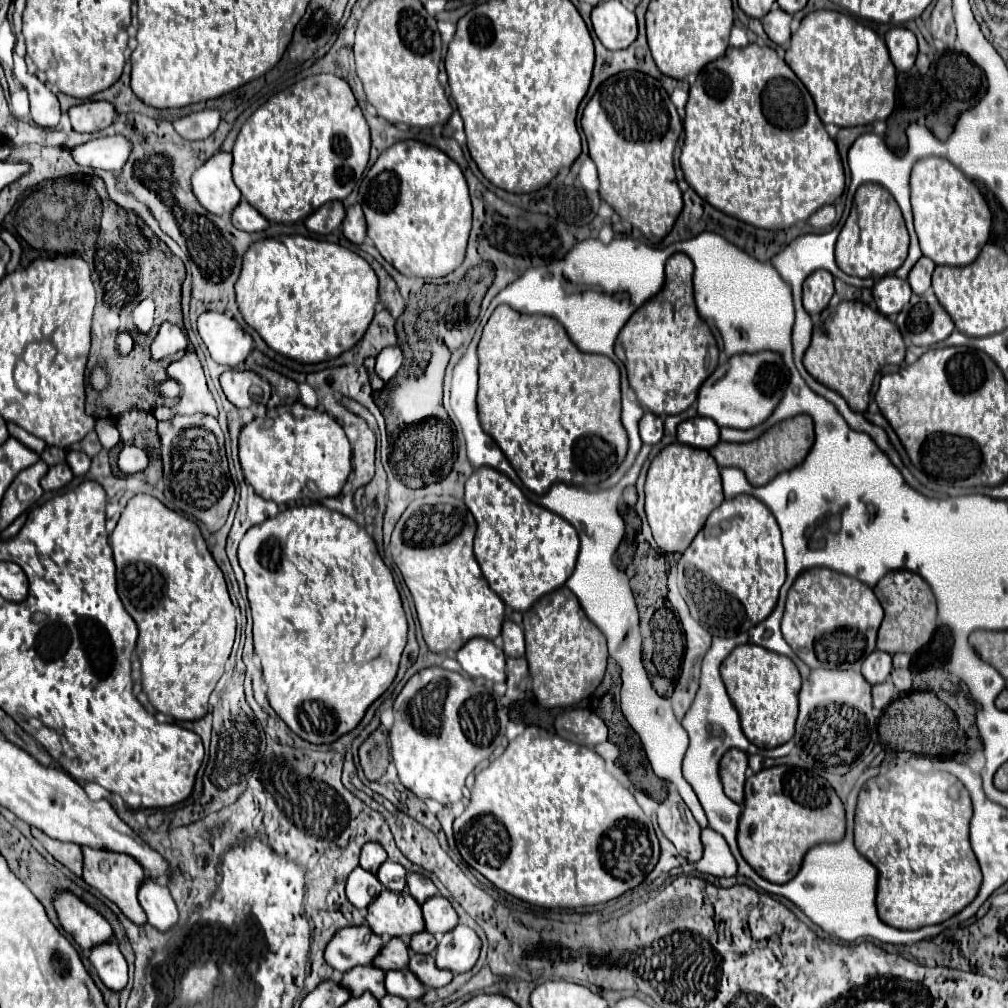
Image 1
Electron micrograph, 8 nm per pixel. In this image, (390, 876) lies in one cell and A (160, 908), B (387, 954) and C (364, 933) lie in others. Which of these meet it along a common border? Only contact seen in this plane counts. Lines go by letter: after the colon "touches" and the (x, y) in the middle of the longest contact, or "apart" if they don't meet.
A: apart
B: apart
C: apart

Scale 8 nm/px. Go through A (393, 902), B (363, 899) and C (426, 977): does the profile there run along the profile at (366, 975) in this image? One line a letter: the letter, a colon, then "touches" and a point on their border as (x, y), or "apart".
A: apart
B: apart
C: apart

